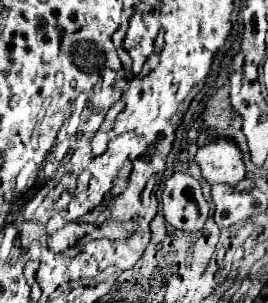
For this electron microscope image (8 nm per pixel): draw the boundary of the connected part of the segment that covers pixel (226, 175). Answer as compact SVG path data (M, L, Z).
M213 140L197 152L197 164L201 168L203 178L215 184L235 186L245 178L245 166L241 160L239 148L231 140Z

